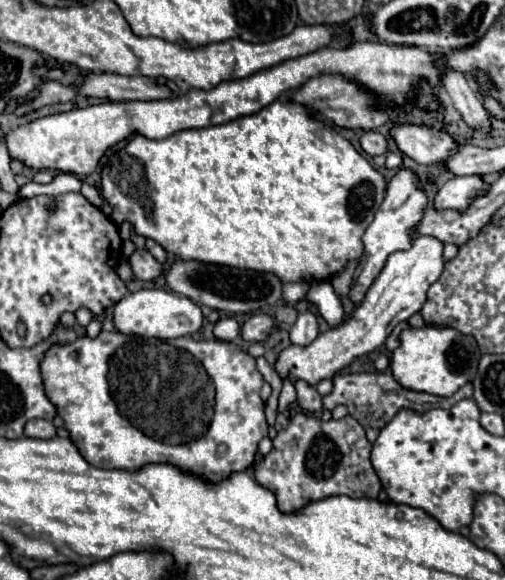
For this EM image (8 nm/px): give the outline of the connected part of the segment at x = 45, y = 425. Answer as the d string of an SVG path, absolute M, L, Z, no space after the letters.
M35 418L35 420L29 420L25 424L25 434L29 438L53 438L55 436L55 426L49 420Z

